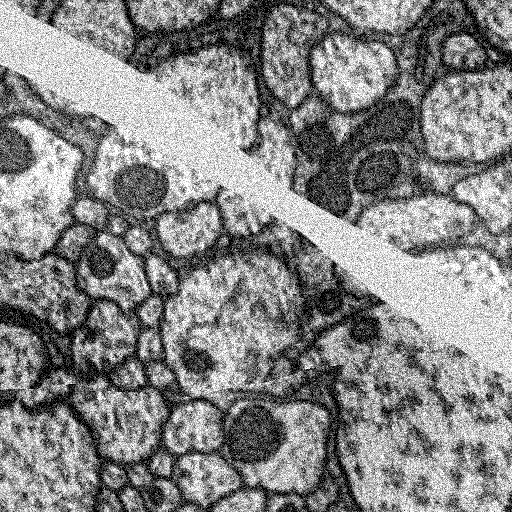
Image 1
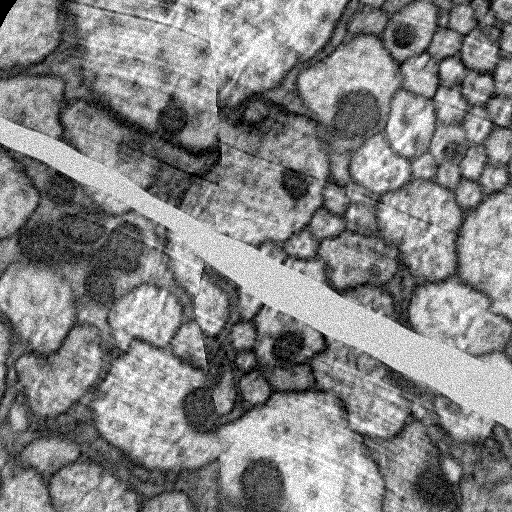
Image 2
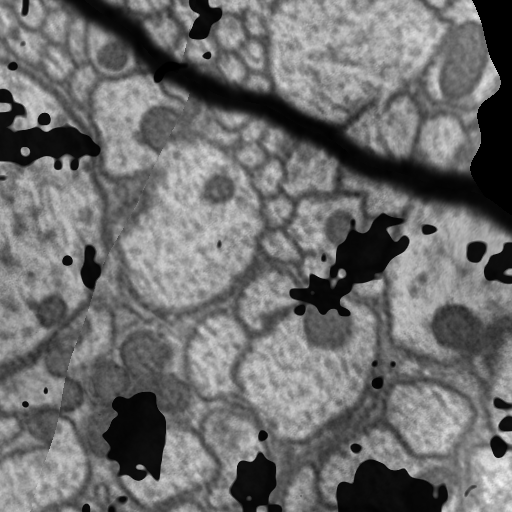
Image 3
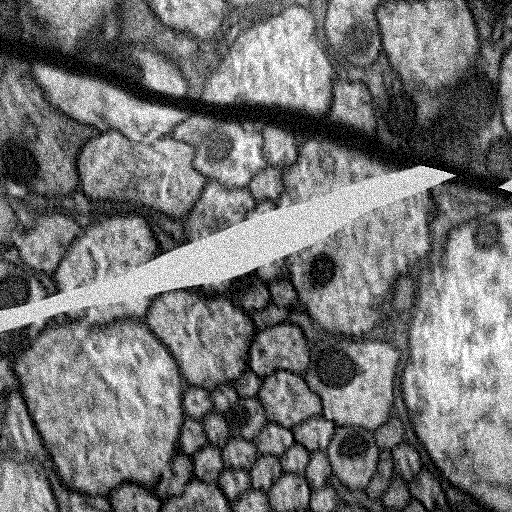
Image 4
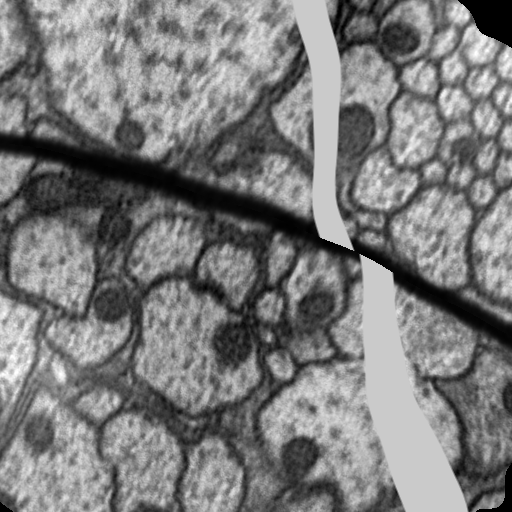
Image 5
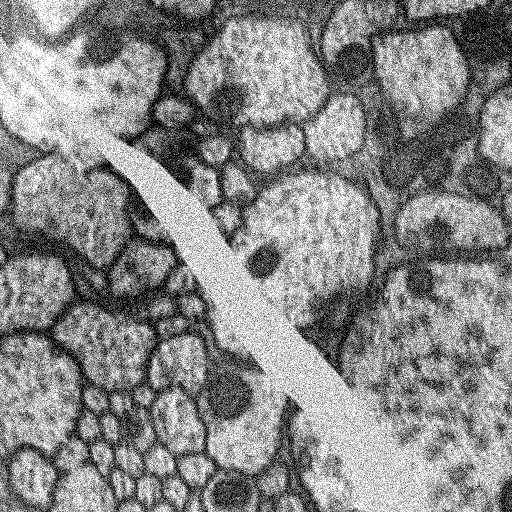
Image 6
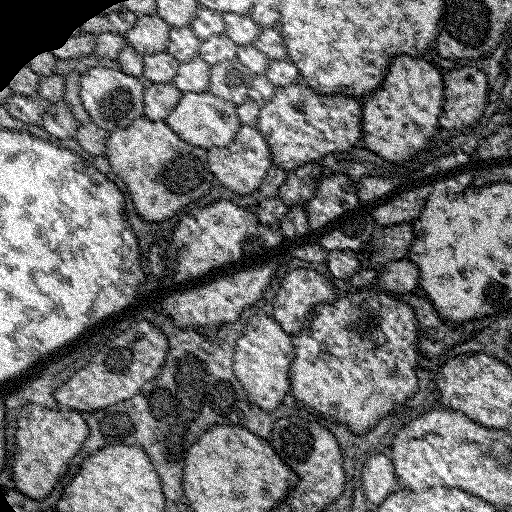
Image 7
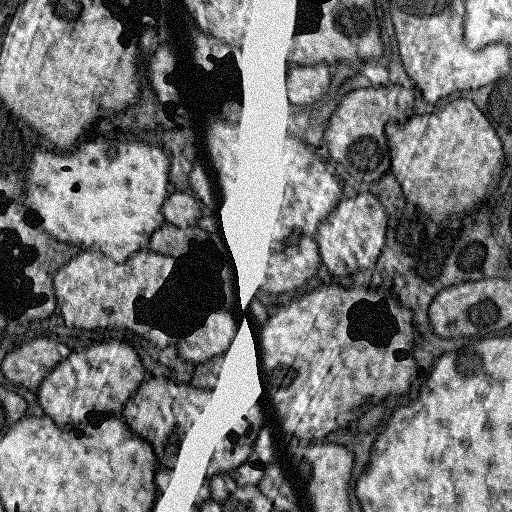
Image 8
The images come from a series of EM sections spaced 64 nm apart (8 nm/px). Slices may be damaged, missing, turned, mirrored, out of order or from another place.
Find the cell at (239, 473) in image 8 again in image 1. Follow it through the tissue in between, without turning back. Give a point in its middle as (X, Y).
(161, 465)

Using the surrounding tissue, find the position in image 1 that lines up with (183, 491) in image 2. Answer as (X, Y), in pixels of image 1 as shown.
(91, 120)

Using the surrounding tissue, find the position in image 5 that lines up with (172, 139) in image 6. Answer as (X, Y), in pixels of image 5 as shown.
(294, 342)

